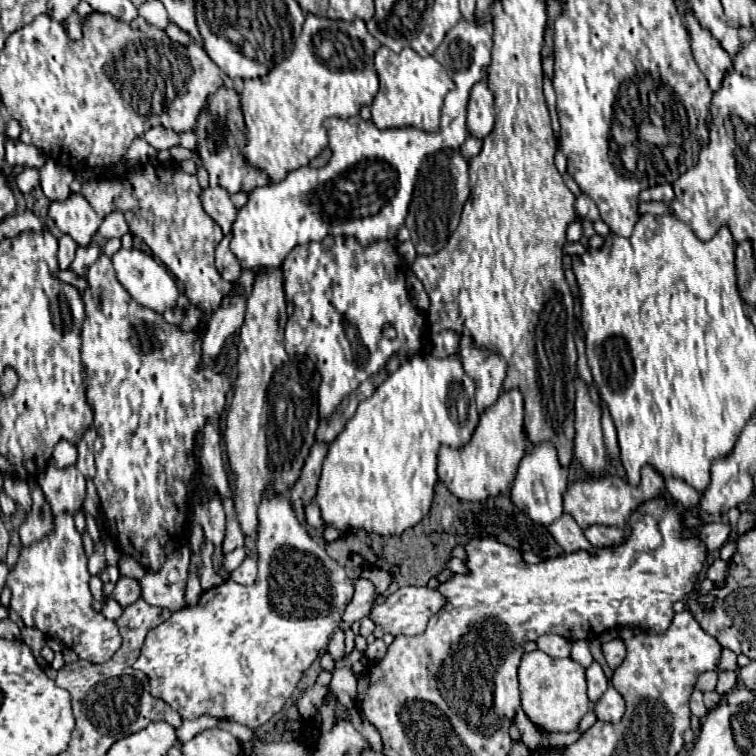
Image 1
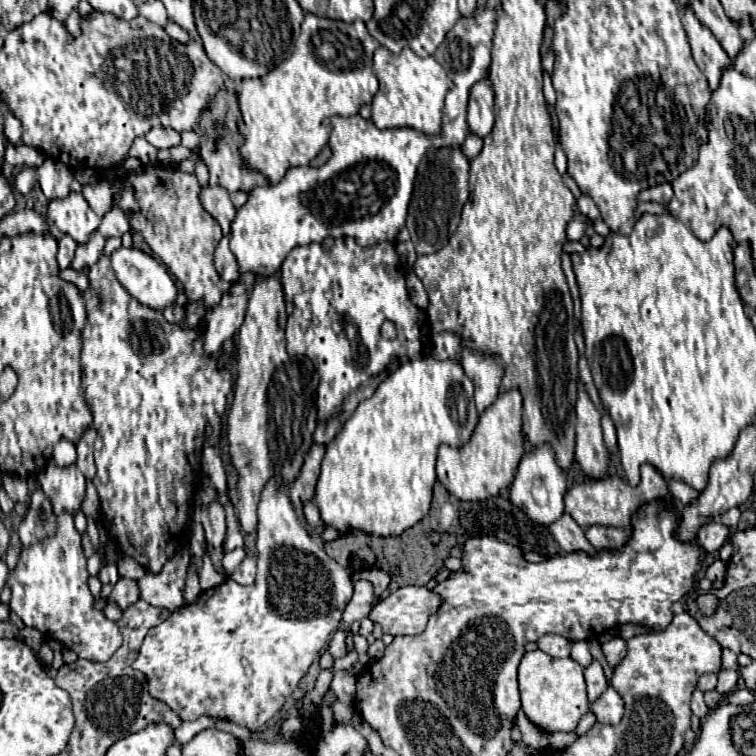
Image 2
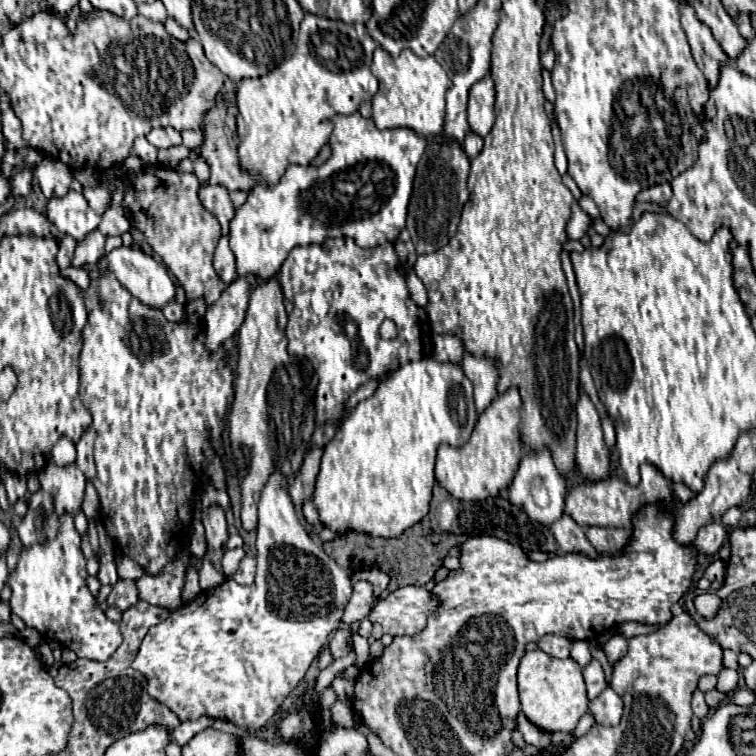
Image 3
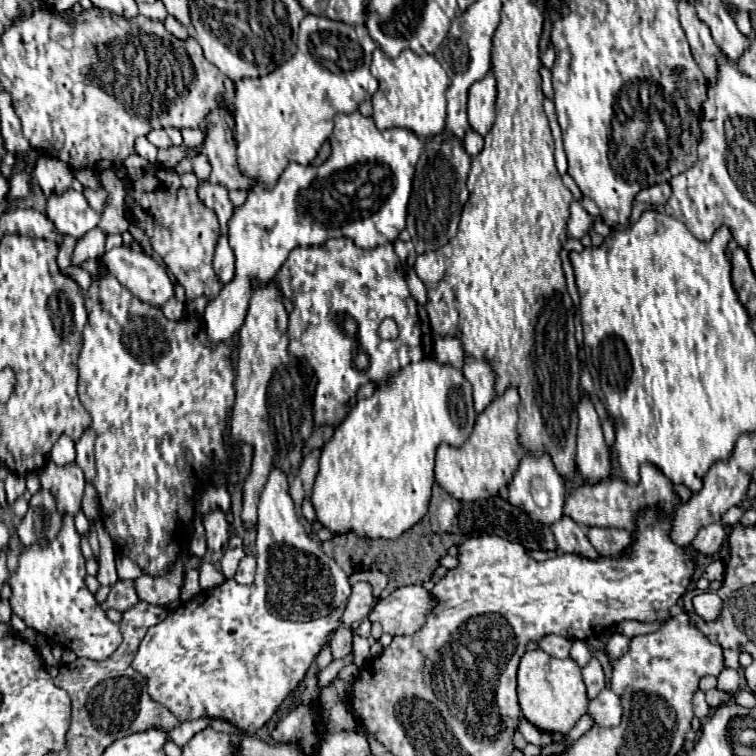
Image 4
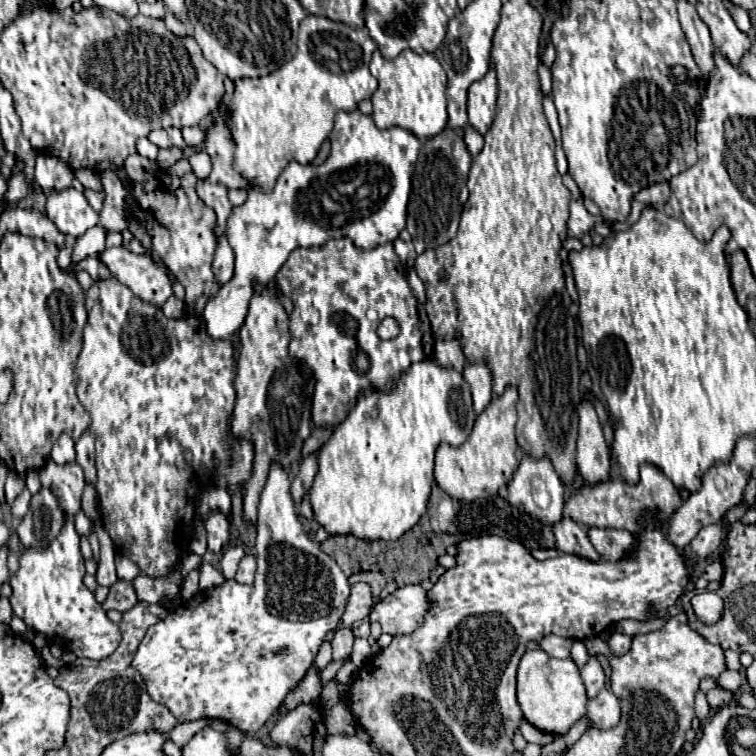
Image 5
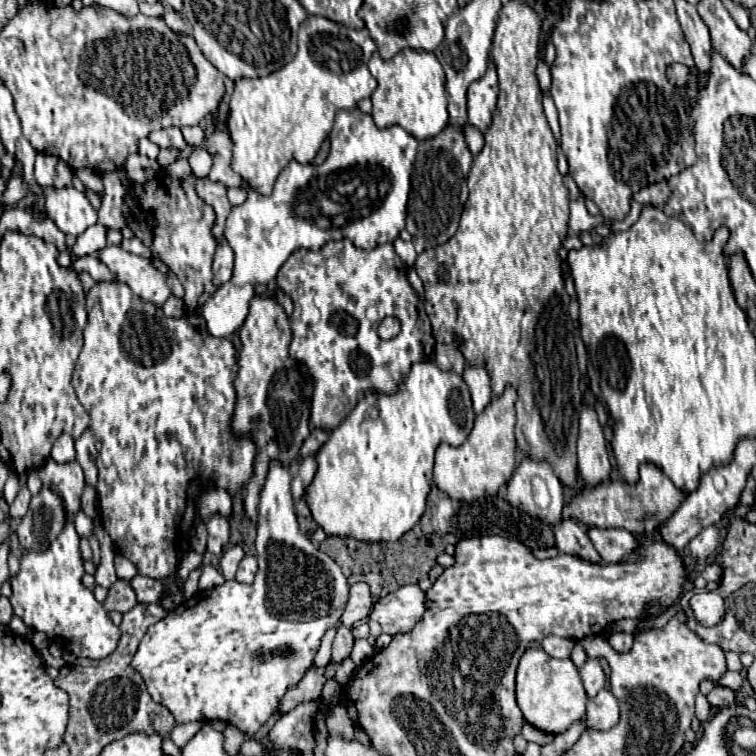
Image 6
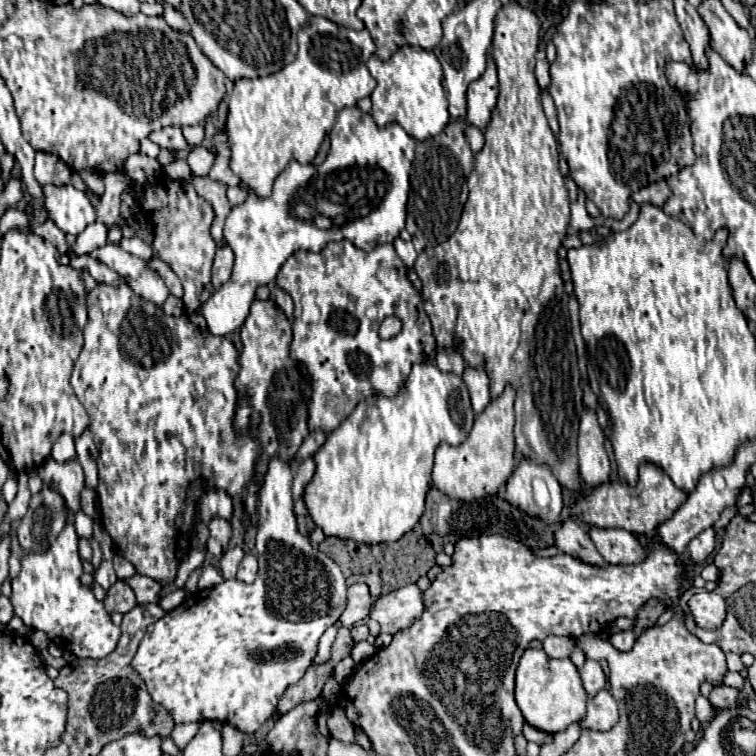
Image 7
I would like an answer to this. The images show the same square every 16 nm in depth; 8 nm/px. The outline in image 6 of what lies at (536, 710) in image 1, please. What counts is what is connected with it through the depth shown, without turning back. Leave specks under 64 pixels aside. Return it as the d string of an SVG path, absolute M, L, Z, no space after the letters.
M542 648L526 650L520 658L516 674L516 698L526 722L548 734L566 732L574 722L578 722L586 714L588 702L576 664L570 658L552 658Z

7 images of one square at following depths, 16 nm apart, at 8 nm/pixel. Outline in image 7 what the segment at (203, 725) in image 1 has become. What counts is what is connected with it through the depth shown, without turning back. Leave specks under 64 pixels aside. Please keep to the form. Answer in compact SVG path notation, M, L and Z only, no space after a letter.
M190 722L190 724L176 724L174 726L174 730L172 730L172 734L170 734L170 738L174 740L174 744L182 750L192 738L194 738L194 734L198 732L198 728L200 728L200 722Z

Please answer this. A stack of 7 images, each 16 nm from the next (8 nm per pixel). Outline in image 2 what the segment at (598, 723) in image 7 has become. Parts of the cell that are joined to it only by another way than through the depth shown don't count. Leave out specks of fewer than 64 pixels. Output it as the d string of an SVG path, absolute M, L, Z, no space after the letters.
M608 686L606 692L592 704L592 712L602 724L618 724L624 714L624 700L612 686Z

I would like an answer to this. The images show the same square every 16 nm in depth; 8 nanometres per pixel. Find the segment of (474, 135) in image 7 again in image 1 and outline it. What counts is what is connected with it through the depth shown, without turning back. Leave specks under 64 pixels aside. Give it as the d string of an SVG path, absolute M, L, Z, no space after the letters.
M468 136L468 140L462 144L462 148L460 148L460 154L466 158L466 160L470 160L472 156L476 156L478 152L480 152L480 140L478 138L474 138L474 136Z

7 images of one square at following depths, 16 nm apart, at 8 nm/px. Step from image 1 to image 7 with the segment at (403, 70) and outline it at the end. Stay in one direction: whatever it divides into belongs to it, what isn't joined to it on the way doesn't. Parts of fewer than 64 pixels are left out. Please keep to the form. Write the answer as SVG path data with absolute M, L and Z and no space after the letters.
M404 46L386 62L374 54L372 60L368 60L368 70L378 82L370 98L372 98L372 118L380 128L396 122L416 140L432 138L446 128L450 118L448 118L448 100L442 86L444 72L434 52Z

